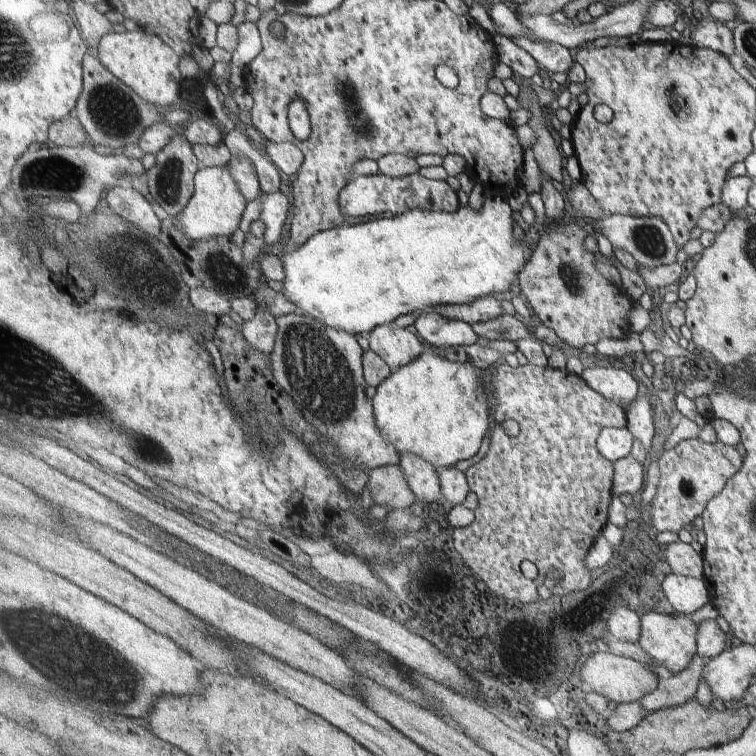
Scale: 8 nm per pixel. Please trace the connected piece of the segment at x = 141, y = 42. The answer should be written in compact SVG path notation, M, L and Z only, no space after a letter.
M141 26L133 31L107 34L96 52L101 62L117 76L132 87L145 102L153 105L176 103L179 84L183 80L181 74L181 55L173 50L169 43L159 35L151 34Z

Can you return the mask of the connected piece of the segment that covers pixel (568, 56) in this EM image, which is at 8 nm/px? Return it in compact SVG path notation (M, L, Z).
M515 37L513 42L530 53L543 71L561 72L567 75L576 63L575 53L562 44L533 42L525 37Z

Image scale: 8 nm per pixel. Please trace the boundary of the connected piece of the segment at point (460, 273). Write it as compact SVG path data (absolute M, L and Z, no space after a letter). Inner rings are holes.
M490 193L483 206L481 206L481 209L478 211L472 210L469 205L459 208L459 210L455 210L455 212L445 212L441 210L423 210L421 208L417 209L409 209L405 214L399 214L399 216L394 215L393 218L380 218L380 219L374 219L370 222L365 222L363 224L358 225L344 225L337 228L332 228L331 230L326 230L323 232L320 232L319 234L316 234L315 236L312 236L305 246L297 247L294 245L295 250L289 250L289 252L285 252L283 254L283 272L285 274L285 278L282 282L282 294L289 300L291 303L295 306L295 312L299 315L307 316L310 318L316 318L317 320L321 320L321 322L324 322L325 326L329 326L329 328L333 328L335 330L341 330L341 332L349 332L349 334L360 334L363 336L366 336L368 333L370 333L373 329L376 329L379 325L386 325L394 320L397 320L398 318L407 316L408 314L416 314L418 315L420 312L424 312L425 310L434 308L436 306L443 306L443 305L450 305L450 304L473 304L473 302L477 302L479 298L485 298L485 296L493 296L493 294L505 294L509 292L509 288L511 288L511 284L513 284L513 280L515 278L520 278L521 272L523 272L523 269L525 266L529 264L529 260L533 258L533 253L536 251L532 251L530 249L530 246L523 241L525 239L524 237L519 237L519 230L517 230L517 226L515 224L515 221L513 221L513 210L511 210L511 206L509 206L509 202L507 200L507 197L500 196L500 195L494 195L493 193Z

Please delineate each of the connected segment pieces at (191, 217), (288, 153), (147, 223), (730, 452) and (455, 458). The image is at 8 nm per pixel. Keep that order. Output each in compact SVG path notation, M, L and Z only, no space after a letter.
M227 164L199 169L195 176L195 188L195 194L189 200L189 206L178 214L185 236L191 240L233 236L240 229L248 202L245 202L245 196L237 186L237 178L232 178Z
M266 139L263 151L284 179L298 172L305 160L303 150L292 142L272 142Z
M130 184L110 189L106 199L114 214L133 222L134 226L145 230L151 236L161 234L161 222L165 222L165 218L156 213L151 202Z
M699 438L682 440L673 449L663 452L659 458L660 477L658 489L653 499L653 510L650 512L651 524L658 532L675 532L679 534L681 528L691 528L693 520L702 516L709 501L723 492L727 483L743 468L744 458L737 452L735 446L727 446L725 442L717 440L714 443L703 442Z
M425 351L407 366L392 371L391 376L376 387L373 404L381 434L387 442L393 442L399 455L413 452L431 462L437 469L469 460L479 452L483 438L491 432L493 426L493 420L489 419L489 408L493 401L487 397L487 394L492 395L494 389L492 382L487 380L487 373L491 368L492 366L488 369L477 368L469 361L452 362L432 351Z

